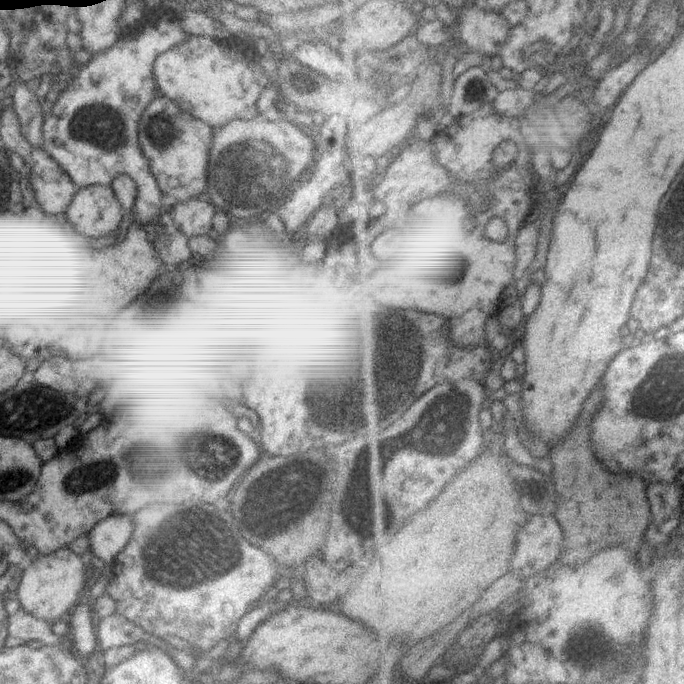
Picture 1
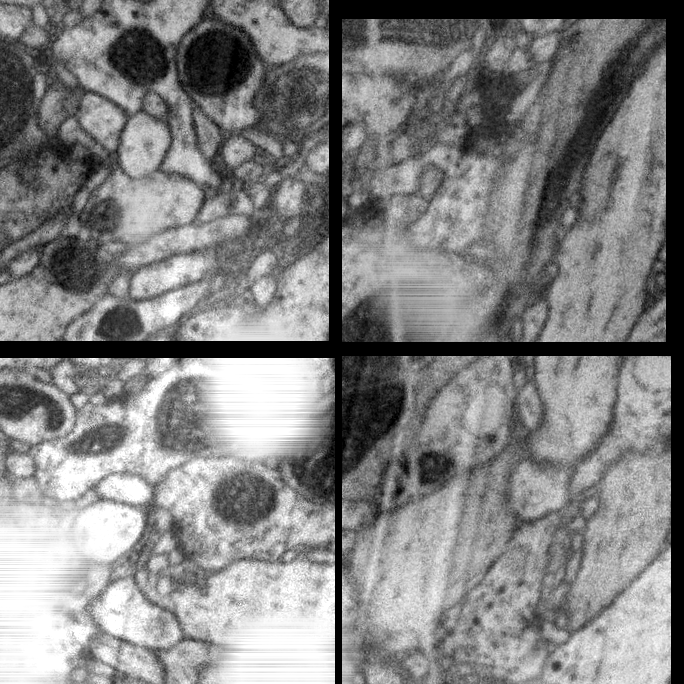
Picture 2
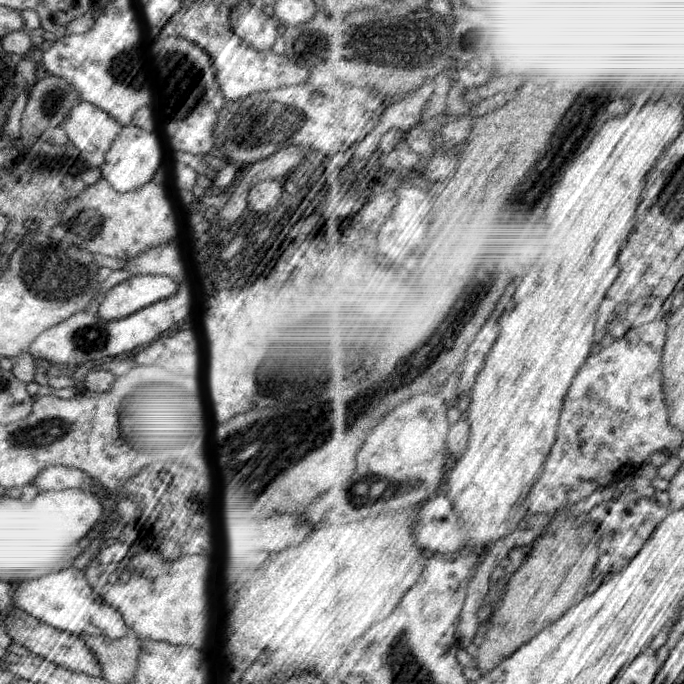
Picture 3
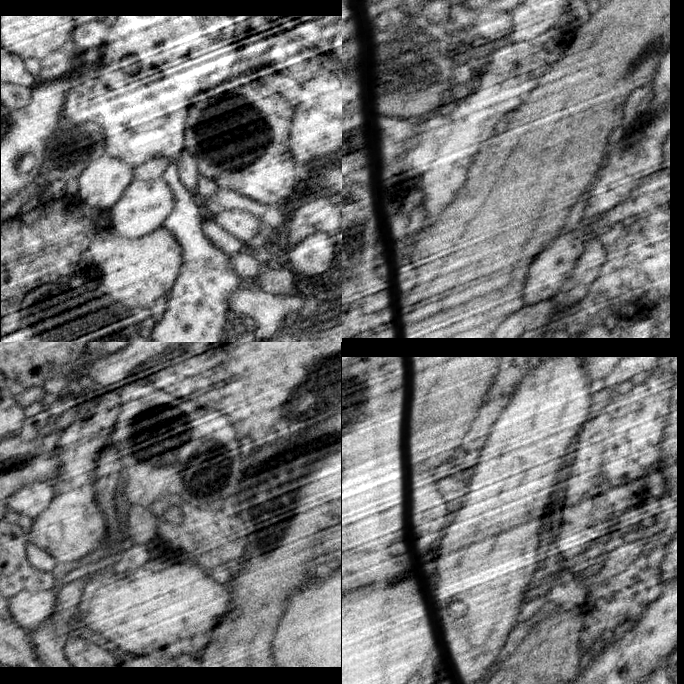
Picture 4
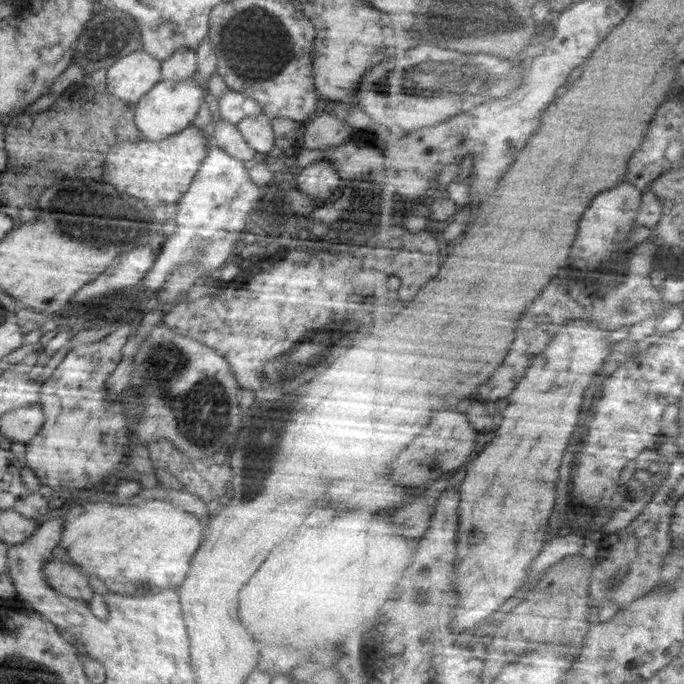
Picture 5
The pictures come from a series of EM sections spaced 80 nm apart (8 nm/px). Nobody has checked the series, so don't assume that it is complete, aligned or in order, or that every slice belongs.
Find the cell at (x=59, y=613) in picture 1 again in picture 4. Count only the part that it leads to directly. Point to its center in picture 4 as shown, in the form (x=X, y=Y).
(x=70, y=528)

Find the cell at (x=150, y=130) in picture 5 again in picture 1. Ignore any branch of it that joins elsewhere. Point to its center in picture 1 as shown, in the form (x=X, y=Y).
(x=93, y=212)

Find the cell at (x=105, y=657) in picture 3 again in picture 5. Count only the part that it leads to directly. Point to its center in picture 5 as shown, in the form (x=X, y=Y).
(x=62, y=576)

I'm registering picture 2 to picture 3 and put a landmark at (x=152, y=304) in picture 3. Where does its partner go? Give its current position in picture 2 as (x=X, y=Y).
(x=177, y=288)

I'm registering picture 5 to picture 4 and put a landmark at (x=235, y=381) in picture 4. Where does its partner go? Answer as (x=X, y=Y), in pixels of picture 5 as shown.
(x=243, y=323)

